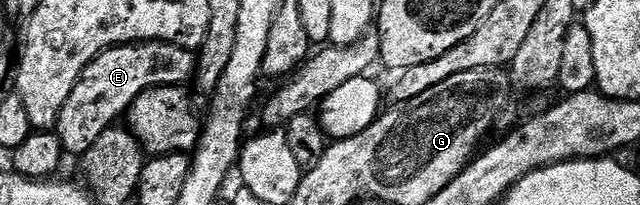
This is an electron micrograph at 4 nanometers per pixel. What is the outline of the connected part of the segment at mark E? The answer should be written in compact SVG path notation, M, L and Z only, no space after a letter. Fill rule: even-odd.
M133 43L131 45L121 45L119 47L109 47L107 51L96 58L89 67L82 73L80 80L74 85L70 97L66 97L66 105L62 105L60 119L56 123L55 134L59 135L60 143L69 156L83 157L106 133L106 129L117 122L116 119L125 114L143 91L150 90L151 87L178 87L188 82L196 73L196 55L189 48L176 47L173 43Z

